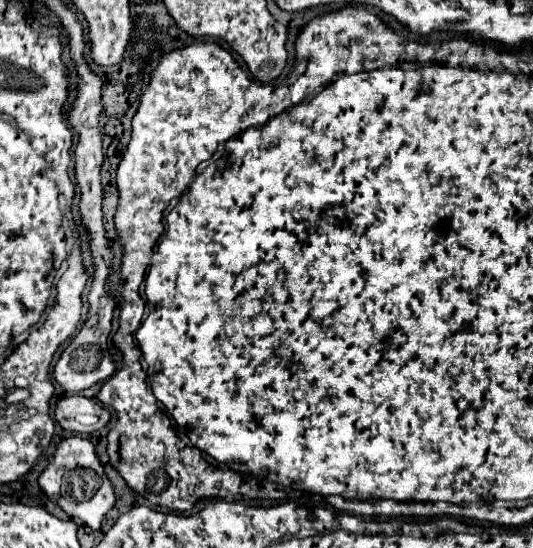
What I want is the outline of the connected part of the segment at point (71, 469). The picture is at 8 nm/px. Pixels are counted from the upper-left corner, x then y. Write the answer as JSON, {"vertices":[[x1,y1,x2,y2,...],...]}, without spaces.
{"vertices":[[65,437,57,445,49,465,43,469,39,475,39,487,41,491,57,503,69,517,77,517,83,523,87,523,91,529,99,529,105,513,113,507,115,503,115,491,113,485,109,483,103,465,99,463,95,455,95,447,83,439,83,437]]}

